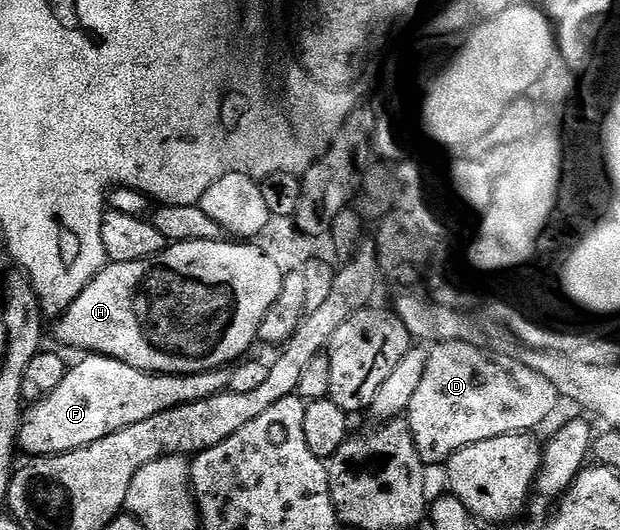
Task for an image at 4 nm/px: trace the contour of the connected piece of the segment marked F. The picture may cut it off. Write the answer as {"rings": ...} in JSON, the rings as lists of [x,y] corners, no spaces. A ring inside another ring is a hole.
{"rings":[[[88,355],[85,358],[85,361],[73,364],[69,368],[62,383],[58,383],[58,387],[54,387],[54,391],[50,391],[46,399],[35,402],[29,408],[32,410],[23,414],[18,445],[23,452],[24,449],[28,452],[29,458],[53,457],[59,453],[81,449],[90,443],[98,443],[98,439],[106,439],[106,435],[114,435],[114,431],[122,431],[128,425],[142,423],[167,409],[177,409],[180,405],[215,397],[226,385],[225,378],[220,378],[221,374],[216,371],[187,375],[153,375],[143,373],[141,369],[132,369],[126,363],[115,361],[112,357]]]}

